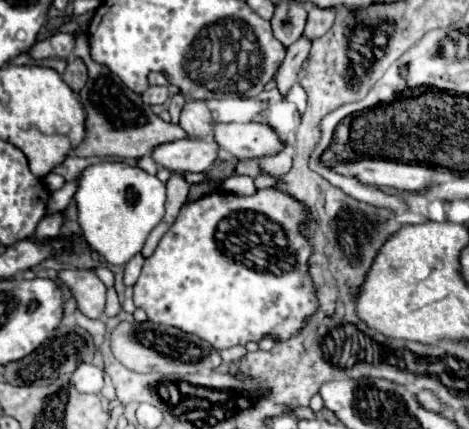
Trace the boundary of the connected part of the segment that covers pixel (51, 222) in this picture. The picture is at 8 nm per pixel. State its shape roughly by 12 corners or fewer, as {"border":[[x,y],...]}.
{"border":[[64,212],[44,216],[32,240],[58,236]]}

